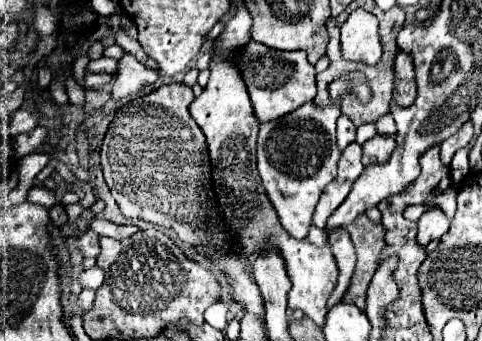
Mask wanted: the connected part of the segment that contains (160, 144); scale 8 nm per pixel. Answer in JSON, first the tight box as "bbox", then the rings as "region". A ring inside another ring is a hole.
{"bbox":[100,84,264,318],"region":[[[164,84],[118,108],[100,148],[104,180],[122,216],[172,228],[184,244],[190,244],[224,270],[234,284],[232,298],[262,318],[264,302],[258,286],[246,272],[248,262],[242,256],[226,254],[230,236],[222,232],[224,228],[218,222],[206,138],[188,112],[192,100],[194,96],[188,86]]]}

